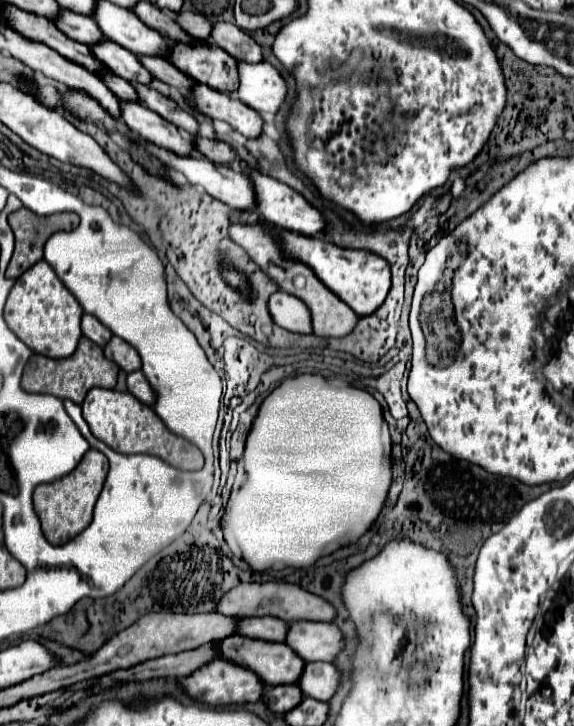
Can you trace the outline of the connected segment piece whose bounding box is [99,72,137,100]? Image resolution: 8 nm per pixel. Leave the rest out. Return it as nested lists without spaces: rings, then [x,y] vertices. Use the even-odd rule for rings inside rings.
[[[101,72],[99,78],[103,80],[103,84],[105,84],[119,100],[137,100],[135,90],[133,90],[133,86],[131,86],[127,80],[115,76],[113,72]]]

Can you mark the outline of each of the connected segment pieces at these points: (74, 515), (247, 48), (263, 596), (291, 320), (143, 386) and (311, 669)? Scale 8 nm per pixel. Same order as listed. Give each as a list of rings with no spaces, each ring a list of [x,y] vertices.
[[[91,448],[85,452],[79,466],[71,474],[59,478],[55,482],[49,482],[49,484],[39,484],[35,488],[35,492],[33,492],[35,512],[41,520],[43,534],[51,544],[55,544],[55,546],[65,544],[91,524],[93,508],[95,508],[95,502],[97,502],[99,492],[103,488],[107,470],[109,470],[109,462],[107,462],[105,454]]]
[[[217,22],[209,34],[209,40],[229,52],[235,60],[243,62],[259,62],[261,60],[261,48],[253,42],[249,34],[245,34],[241,28],[229,22]]]
[[[263,582],[263,584],[239,584],[233,590],[229,590],[215,606],[215,612],[223,616],[273,616],[283,622],[295,622],[295,620],[321,620],[331,622],[335,618],[335,610],[329,602],[323,598],[285,582]]]
[[[277,290],[269,296],[267,308],[277,326],[297,334],[311,334],[311,316],[307,306],[299,302],[299,298]]]
[[[141,370],[131,372],[131,374],[127,376],[127,390],[129,390],[137,400],[141,400],[143,404],[153,404],[153,402],[155,402],[155,394],[153,394],[153,390],[151,390],[151,386],[149,386],[149,382],[147,382],[147,378],[143,376]]]
[[[307,662],[297,684],[303,696],[311,696],[315,700],[327,702],[337,690],[339,674],[335,666],[331,666],[329,662]]]

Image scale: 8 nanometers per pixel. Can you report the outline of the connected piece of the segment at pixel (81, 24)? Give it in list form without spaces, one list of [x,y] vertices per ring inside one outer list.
[[[61,8],[61,12],[57,14],[53,22],[71,40],[77,40],[83,44],[93,44],[103,40],[103,34],[99,32],[99,26],[95,24],[95,20],[91,20],[91,16],[83,16],[83,14]]]

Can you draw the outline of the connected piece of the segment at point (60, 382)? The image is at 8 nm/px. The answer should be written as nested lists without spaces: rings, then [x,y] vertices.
[[[81,338],[77,350],[69,356],[69,358],[61,358],[61,360],[53,360],[41,354],[33,354],[25,366],[23,372],[23,380],[21,386],[25,392],[37,392],[37,394],[51,394],[57,396],[61,400],[69,398],[75,404],[81,404],[85,394],[99,386],[99,388],[115,388],[117,384],[117,374],[119,374],[119,366],[111,360],[107,360],[103,356],[103,350],[93,344],[89,338]]]

